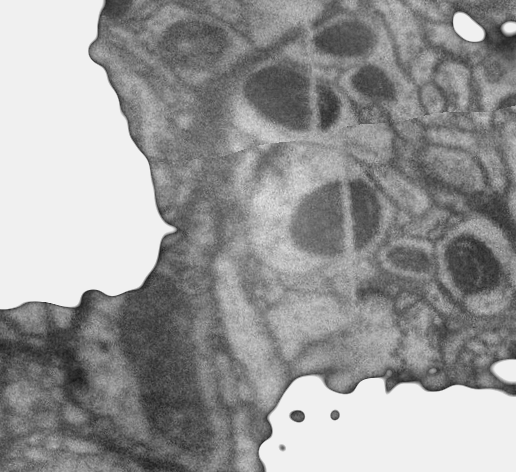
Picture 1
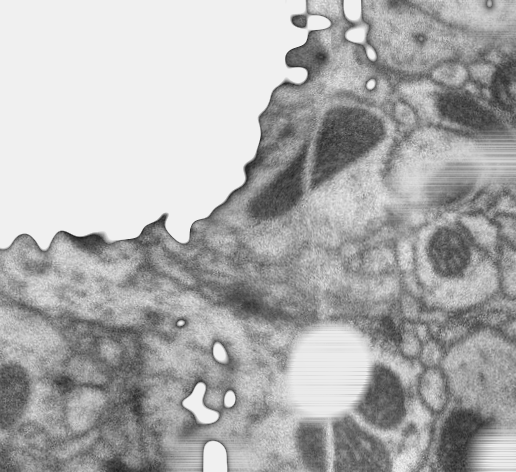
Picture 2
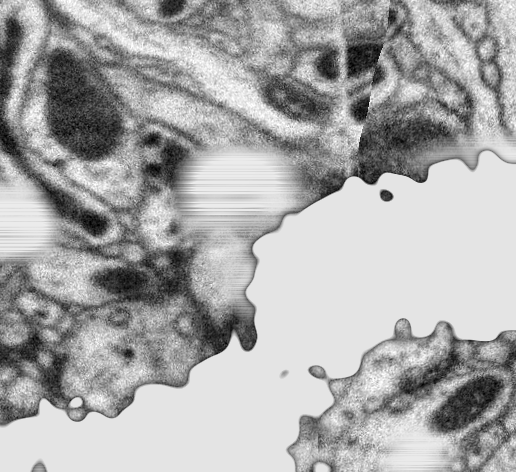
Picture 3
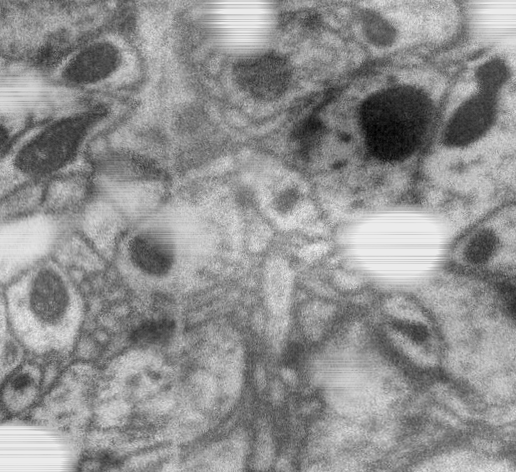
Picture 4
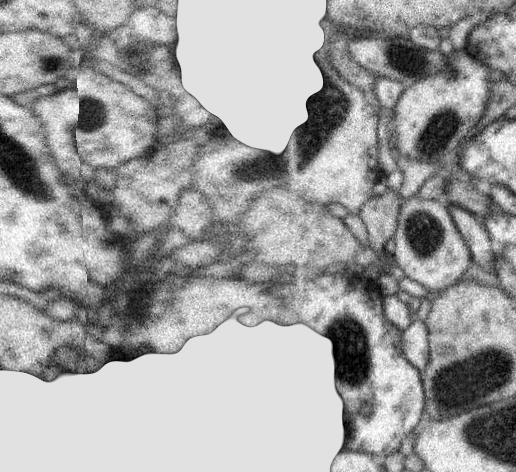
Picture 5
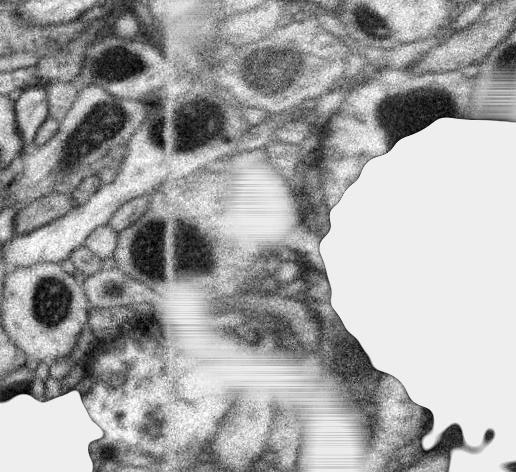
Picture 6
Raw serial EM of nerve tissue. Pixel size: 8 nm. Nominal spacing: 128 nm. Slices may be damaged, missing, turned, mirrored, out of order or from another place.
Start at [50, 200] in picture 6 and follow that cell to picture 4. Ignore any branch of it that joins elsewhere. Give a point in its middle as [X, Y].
[24, 199]

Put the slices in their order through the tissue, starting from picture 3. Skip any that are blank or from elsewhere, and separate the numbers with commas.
3, 1, 6, 4, 5, 2

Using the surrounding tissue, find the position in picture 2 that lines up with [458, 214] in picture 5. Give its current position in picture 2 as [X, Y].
[485, 244]

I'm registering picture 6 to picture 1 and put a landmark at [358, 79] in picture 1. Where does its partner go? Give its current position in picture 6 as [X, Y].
[123, 110]

